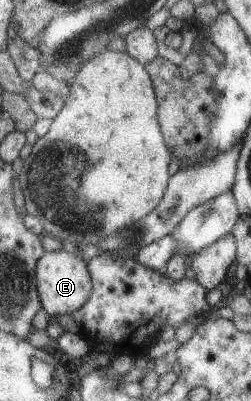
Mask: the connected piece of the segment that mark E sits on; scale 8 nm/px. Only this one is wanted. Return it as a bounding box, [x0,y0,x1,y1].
[36,250,93,316]

